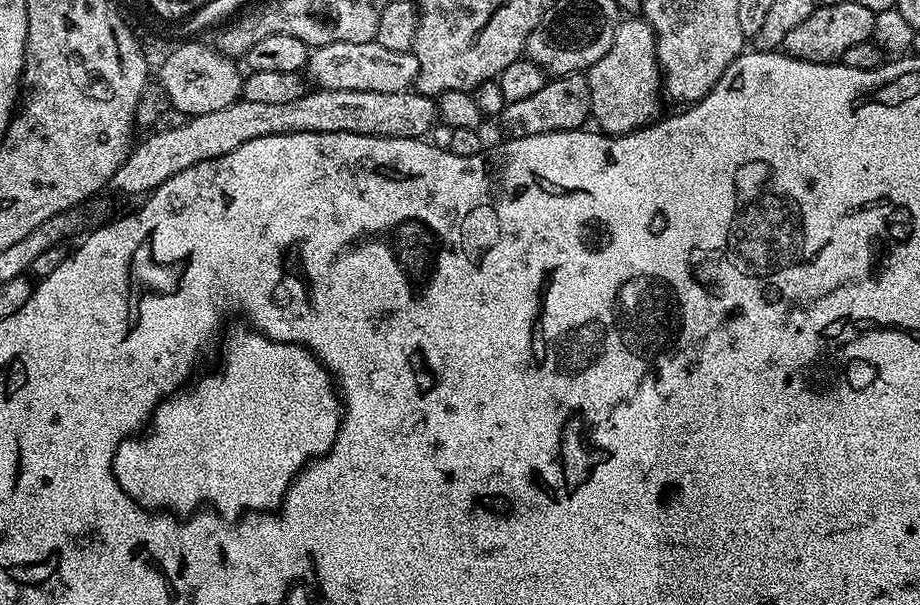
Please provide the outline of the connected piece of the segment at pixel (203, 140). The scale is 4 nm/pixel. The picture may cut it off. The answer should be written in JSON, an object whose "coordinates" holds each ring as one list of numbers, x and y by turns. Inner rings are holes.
{"coordinates":[[316,88,306,90,302,98,294,98,294,102,285,103,250,102,241,98,226,106,226,110,189,118,186,126,178,130,153,131,145,135,148,137,141,144,139,141,128,153,126,162,118,166,111,187,128,196,143,197,162,182,174,178,174,174,230,154,254,138,291,132,341,132,419,140,429,135,427,132,437,120,435,99,415,90,383,92]]}

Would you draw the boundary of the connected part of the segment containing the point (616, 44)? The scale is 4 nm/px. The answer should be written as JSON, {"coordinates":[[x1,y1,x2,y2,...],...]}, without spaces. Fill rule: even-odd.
{"coordinates":[[636,18,621,19,610,50,586,72,592,99,591,119,594,124,596,120,599,131,610,136,624,136,638,128,647,128,661,115,662,73,656,61,656,36,647,20,632,19]]}

